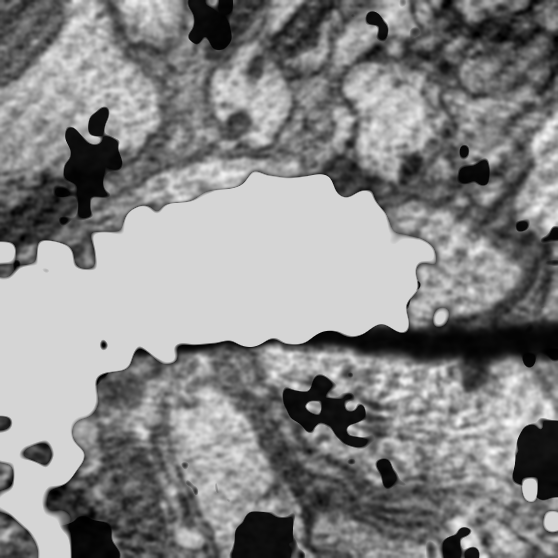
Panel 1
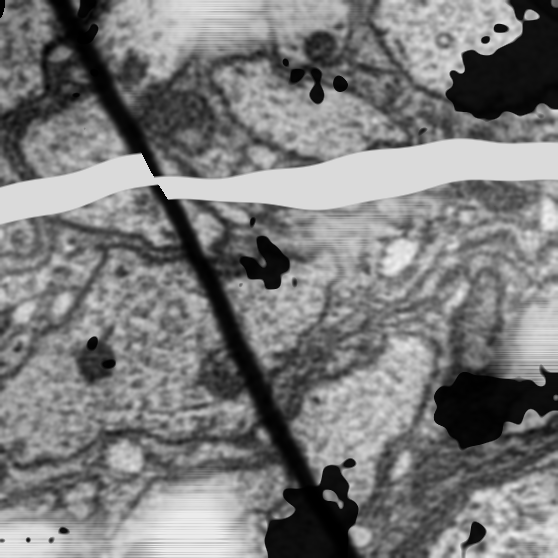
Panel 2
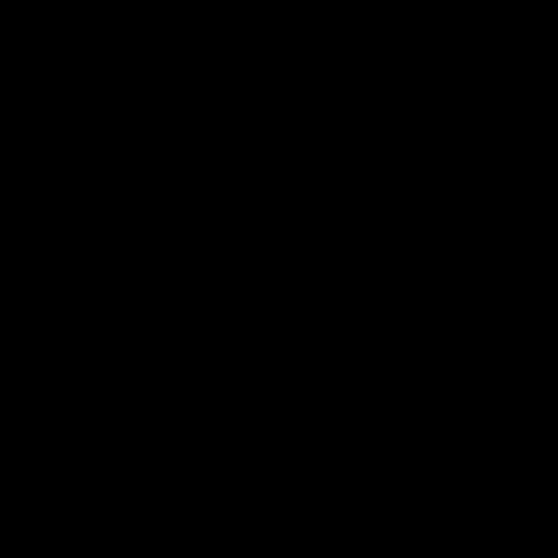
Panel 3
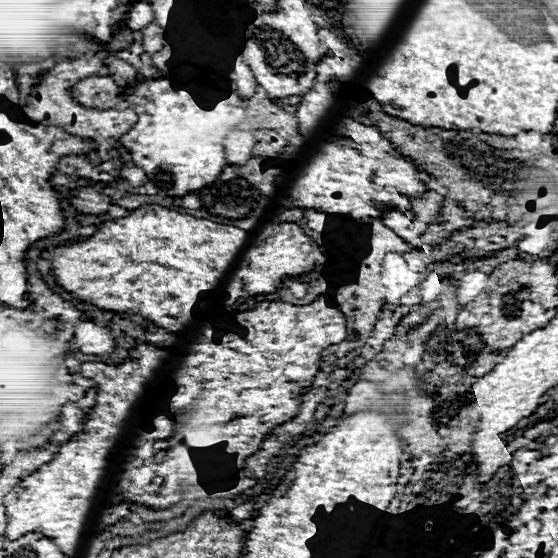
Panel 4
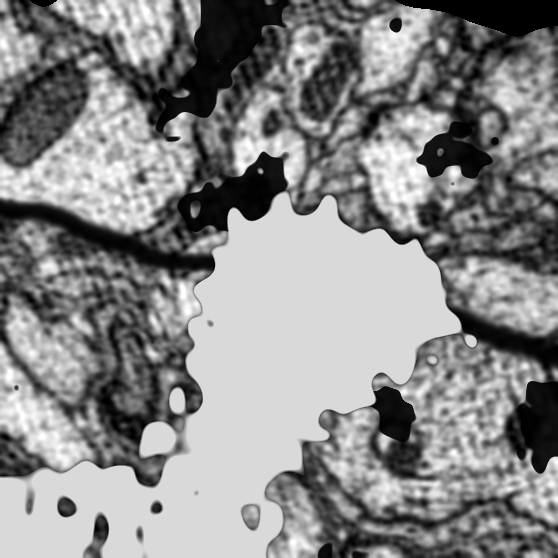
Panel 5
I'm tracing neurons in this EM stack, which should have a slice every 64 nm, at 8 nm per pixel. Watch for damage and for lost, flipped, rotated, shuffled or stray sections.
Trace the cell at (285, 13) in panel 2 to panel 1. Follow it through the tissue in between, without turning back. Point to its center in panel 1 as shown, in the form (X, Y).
(246, 94)

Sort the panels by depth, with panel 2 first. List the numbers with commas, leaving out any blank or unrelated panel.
2, 5, 4, 1

